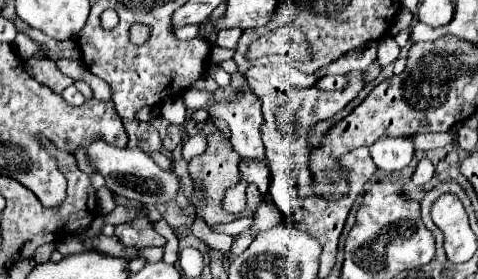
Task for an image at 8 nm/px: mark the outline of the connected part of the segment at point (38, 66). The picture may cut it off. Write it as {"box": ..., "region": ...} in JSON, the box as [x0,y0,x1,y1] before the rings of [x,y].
{"box":[23,57,73,93],"region":[[[31,57],[27,59],[23,65],[27,65],[27,73],[31,73],[31,77],[35,77],[35,81],[47,85],[53,93],[63,93],[63,89],[67,89],[69,85],[73,85],[73,79],[63,75],[53,59],[37,59]]]}

